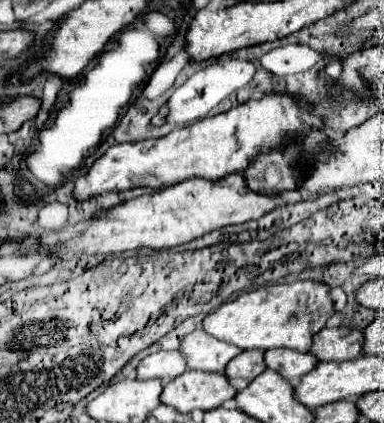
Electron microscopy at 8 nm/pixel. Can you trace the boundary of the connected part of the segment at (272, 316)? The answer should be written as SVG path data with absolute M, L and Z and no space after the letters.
M313 279L293 283L273 283L255 291L241 293L237 299L223 303L203 319L203 329L213 337L233 343L239 349L273 349L287 347L309 351L313 337L325 327L325 321L335 313L331 287Z

